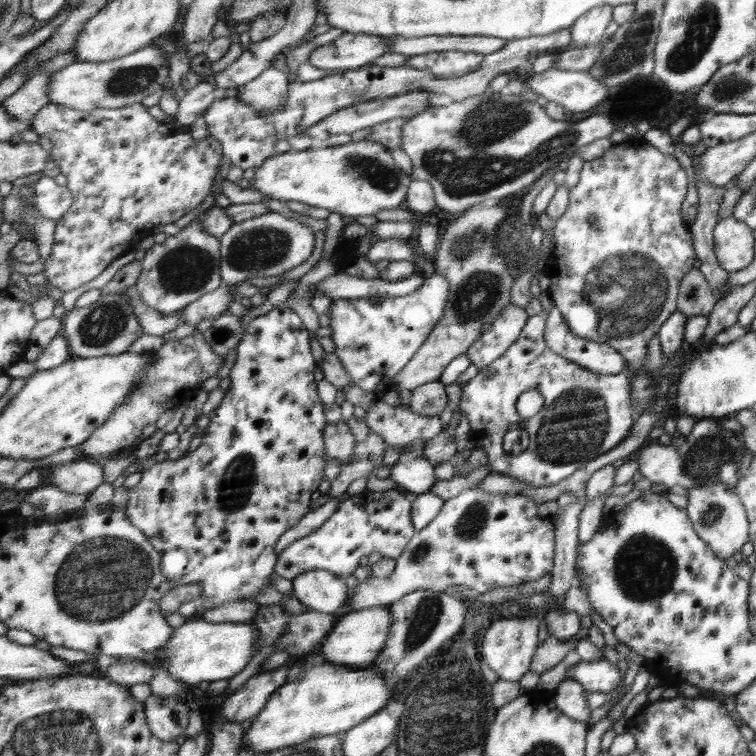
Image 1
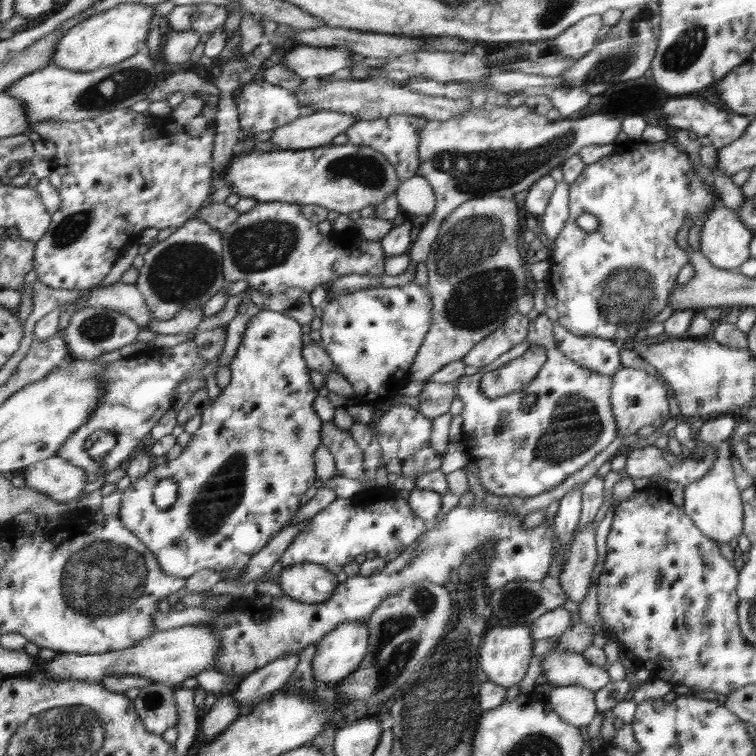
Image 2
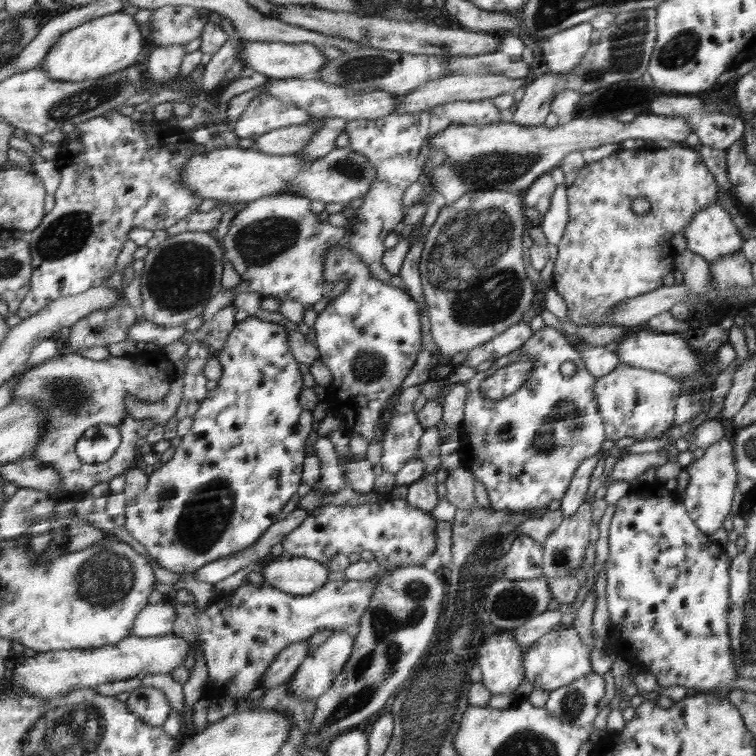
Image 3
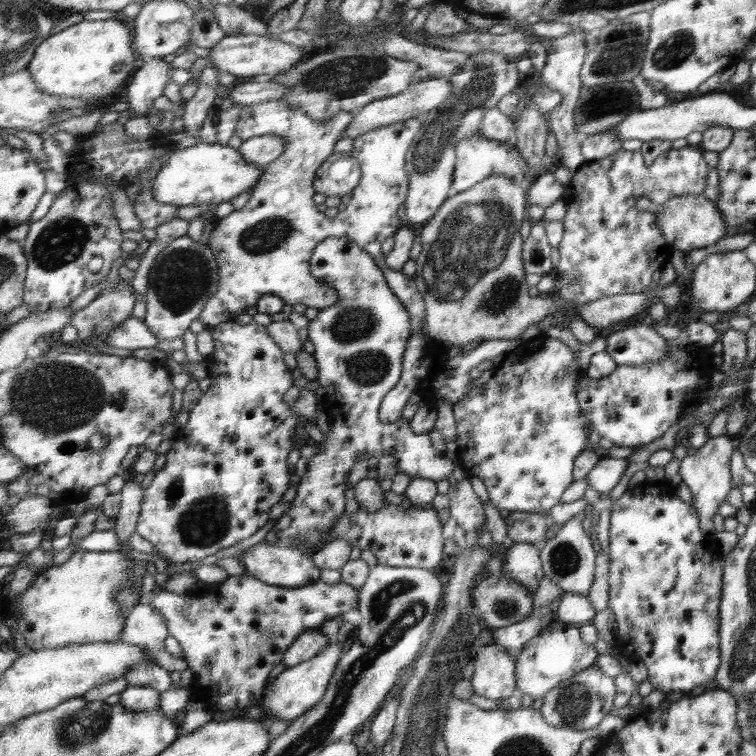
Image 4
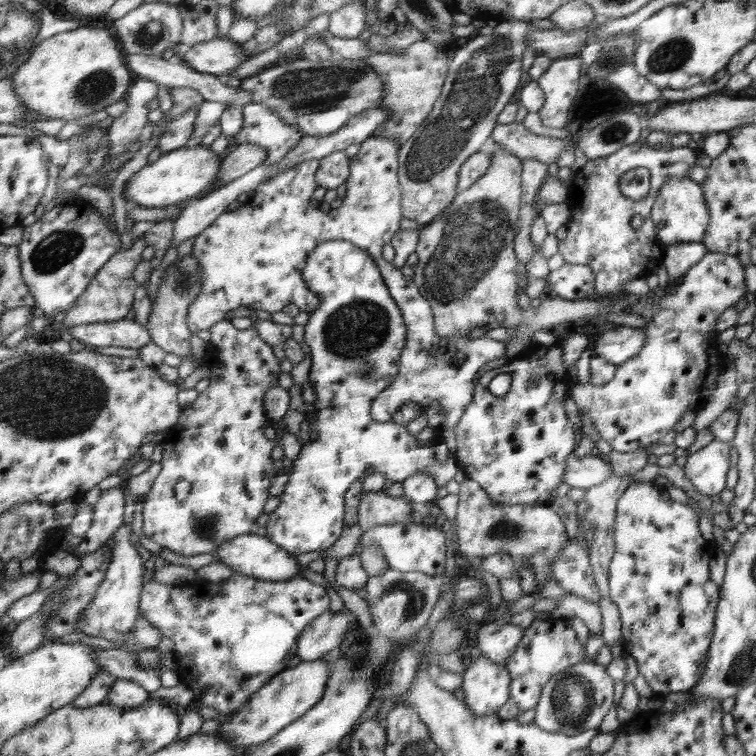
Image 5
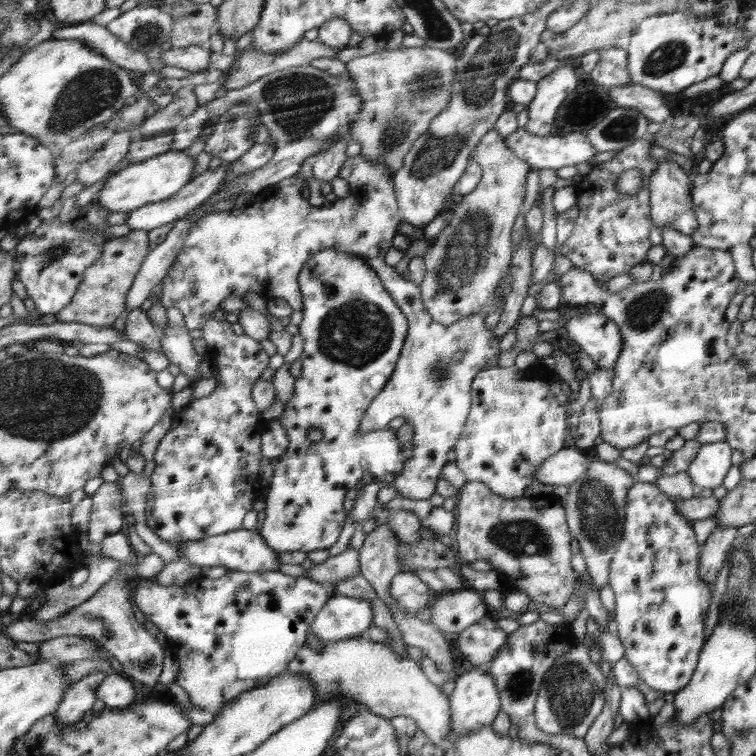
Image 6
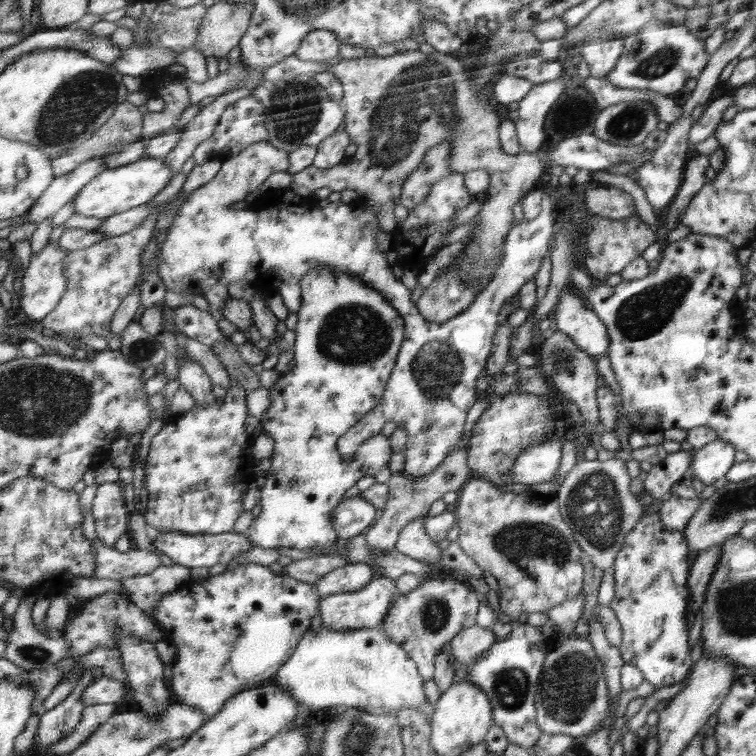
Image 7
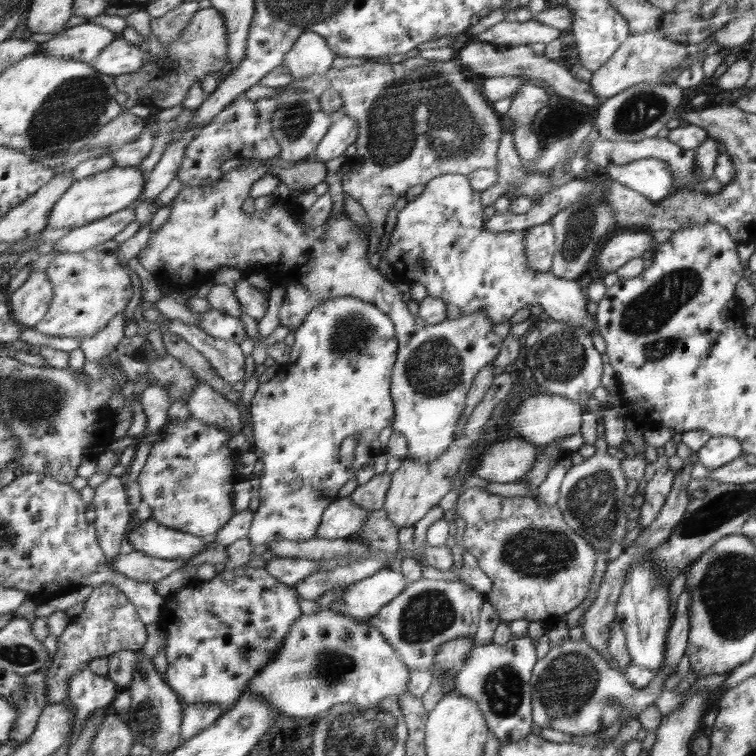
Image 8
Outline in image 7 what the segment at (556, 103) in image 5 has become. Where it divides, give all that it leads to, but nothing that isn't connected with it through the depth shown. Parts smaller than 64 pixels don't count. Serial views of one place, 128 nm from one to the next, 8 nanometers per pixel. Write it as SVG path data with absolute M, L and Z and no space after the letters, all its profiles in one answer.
M560 77L533 85L530 92L518 101L519 119L514 124L515 138L521 152L537 152L547 142L544 122L552 105L566 90L566 82Z

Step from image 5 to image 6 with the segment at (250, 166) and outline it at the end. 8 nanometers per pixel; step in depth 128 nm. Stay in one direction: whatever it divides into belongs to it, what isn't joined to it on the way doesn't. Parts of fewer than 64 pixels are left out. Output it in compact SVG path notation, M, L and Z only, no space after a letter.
M222 162L215 170L207 169L190 182L184 190L180 190L168 200L154 202L154 204L133 210L126 223L132 225L137 234L141 234L166 226L170 222L176 222L179 218L186 216L190 210L202 206L203 202L216 192L216 188L224 182L230 164L231 162Z

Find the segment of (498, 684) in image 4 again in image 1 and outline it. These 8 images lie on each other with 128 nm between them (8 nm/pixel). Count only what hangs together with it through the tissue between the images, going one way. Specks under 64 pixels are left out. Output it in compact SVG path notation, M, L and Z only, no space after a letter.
M534 616L502 618L490 623L482 631L480 639L482 658L498 677L514 681L520 680L528 672L528 666L533 662L534 650L538 646L538 622L540 620Z

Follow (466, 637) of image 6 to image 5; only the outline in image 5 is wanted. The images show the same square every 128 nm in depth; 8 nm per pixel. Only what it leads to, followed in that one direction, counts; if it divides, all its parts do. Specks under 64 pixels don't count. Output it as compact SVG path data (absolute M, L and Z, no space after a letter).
M505 621L484 624L476 631L476 645L490 661L504 663L524 638L524 630Z

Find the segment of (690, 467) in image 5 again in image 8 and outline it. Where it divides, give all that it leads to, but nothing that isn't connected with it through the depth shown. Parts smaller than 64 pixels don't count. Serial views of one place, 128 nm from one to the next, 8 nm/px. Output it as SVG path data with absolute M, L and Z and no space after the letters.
M712 436L700 450L697 450L697 460L708 472L716 470L742 454L740 445L741 442L732 436Z

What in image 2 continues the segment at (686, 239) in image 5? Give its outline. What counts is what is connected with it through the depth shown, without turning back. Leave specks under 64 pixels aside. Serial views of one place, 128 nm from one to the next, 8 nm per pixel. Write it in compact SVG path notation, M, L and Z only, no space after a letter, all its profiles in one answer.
M720 206L716 208L708 220L702 226L700 234L700 252L712 263L714 267L720 269L738 269L744 262L752 256L749 246L752 244L753 233L738 218L736 210Z

